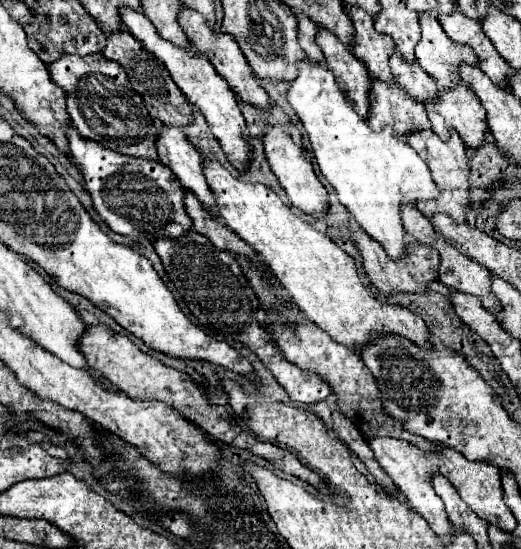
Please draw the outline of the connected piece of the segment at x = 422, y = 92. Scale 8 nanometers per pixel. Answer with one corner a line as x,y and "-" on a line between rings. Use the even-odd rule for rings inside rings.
396,50
390,56
390,68
394,74
394,80
408,90
410,96
414,96
414,100
426,100
428,96
436,96
436,80
432,76
428,76
420,64
416,62
406,62

